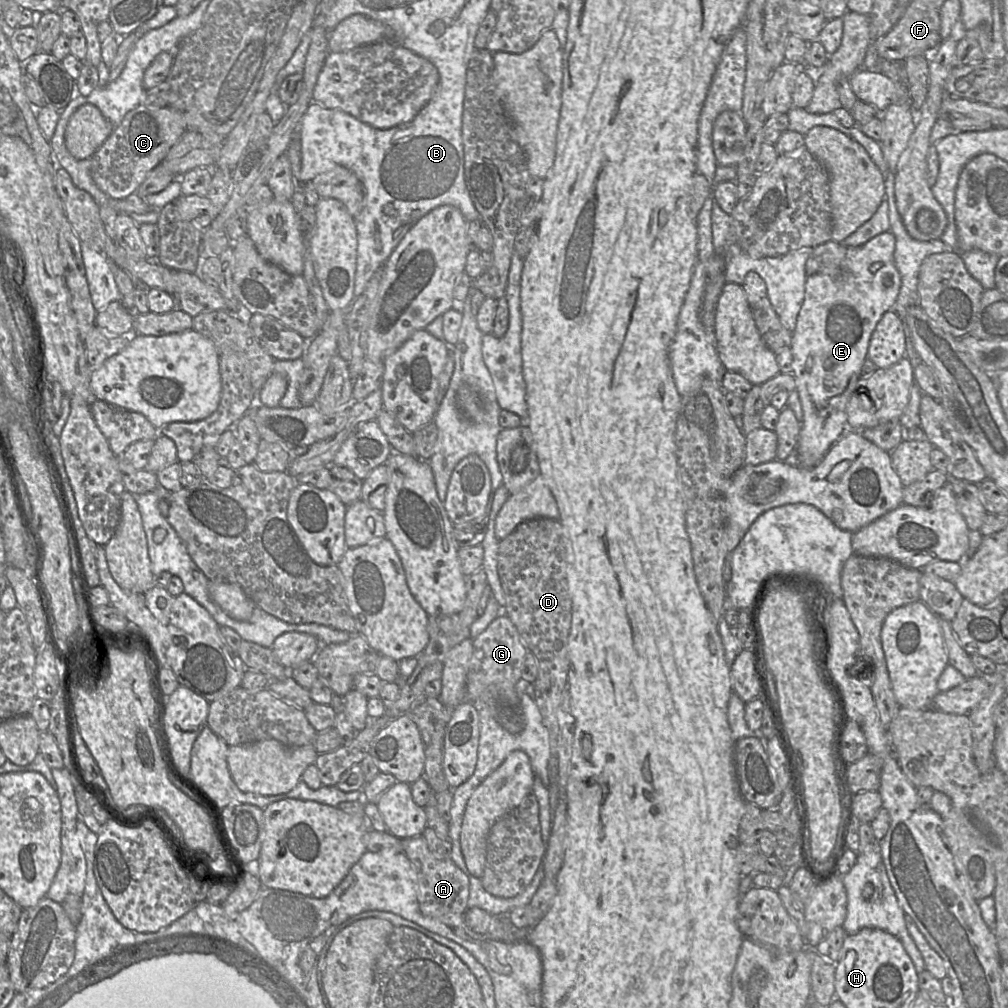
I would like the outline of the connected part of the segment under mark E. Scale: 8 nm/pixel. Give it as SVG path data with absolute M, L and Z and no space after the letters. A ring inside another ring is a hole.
M883 232L859 247L847 248L836 275L816 273L806 278L804 299L789 346L791 373L803 410L795 450L798 466L815 466L849 429L846 407L867 359L871 333L882 314L892 309L900 290L894 249L894 234ZM885 277L891 279L888 287L883 284Z

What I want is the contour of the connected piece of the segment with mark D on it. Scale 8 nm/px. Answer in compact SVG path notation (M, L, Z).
M535 518L519 524L499 541L497 568L505 595L506 606L503 612L515 625L528 652L532 652L537 659L538 675L533 682L534 701L539 708L542 723L550 736L559 736L559 707L568 681L568 636L572 613L566 580L566 534L561 524L557 520L546 518Z

